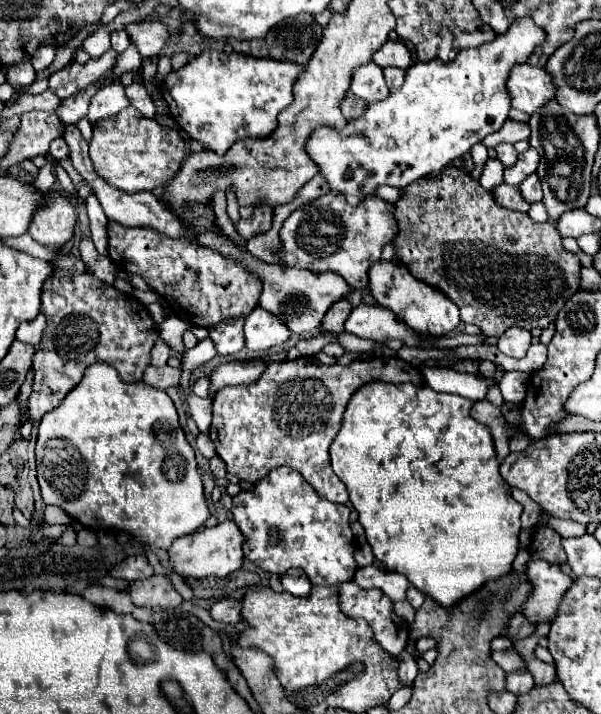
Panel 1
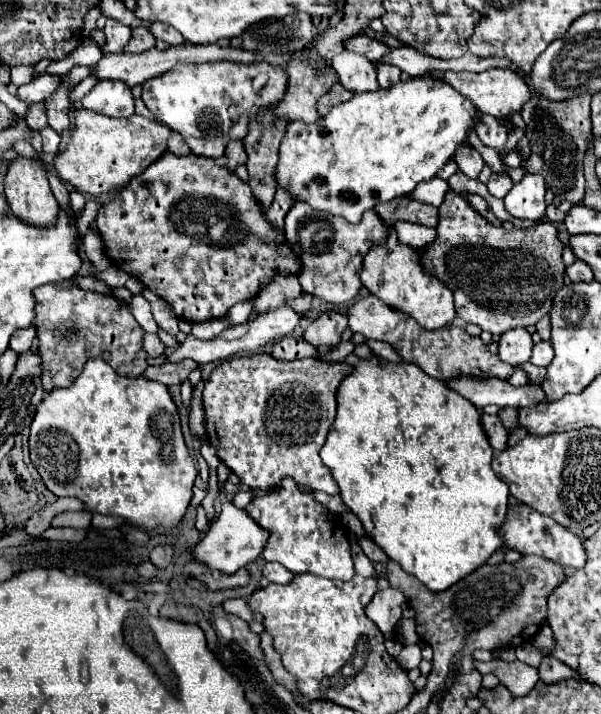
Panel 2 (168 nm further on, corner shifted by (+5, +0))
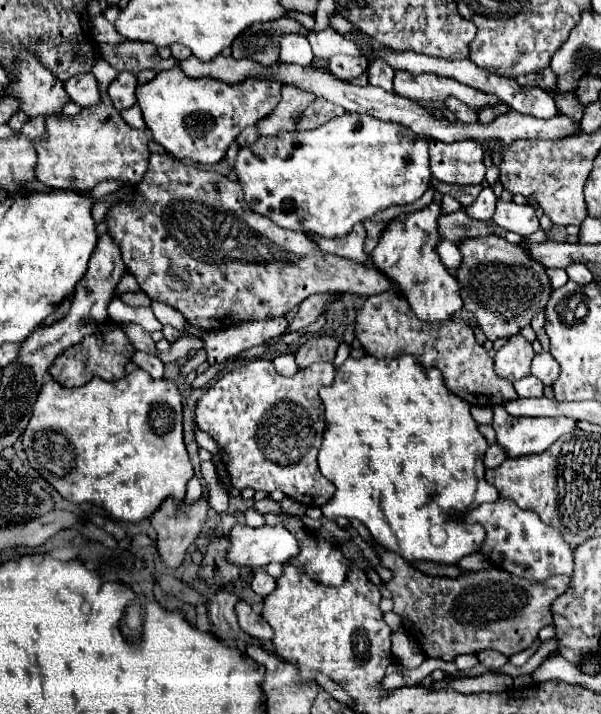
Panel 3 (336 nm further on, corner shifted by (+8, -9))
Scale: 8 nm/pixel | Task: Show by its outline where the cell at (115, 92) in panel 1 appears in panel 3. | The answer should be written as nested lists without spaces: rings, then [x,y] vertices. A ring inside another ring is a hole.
[[[121,72],[107,88],[113,108],[119,112],[131,108],[135,104],[135,88],[137,88],[137,78],[131,72]]]

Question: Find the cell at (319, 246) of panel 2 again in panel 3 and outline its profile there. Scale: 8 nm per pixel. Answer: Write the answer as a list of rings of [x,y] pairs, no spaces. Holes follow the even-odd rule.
[[[355,224],[355,228],[347,236],[335,236],[335,238],[323,238],[315,236],[313,232],[307,232],[307,236],[319,246],[323,254],[337,254],[349,260],[359,260],[359,264],[365,264],[369,260],[363,244],[367,238],[367,232],[363,224]]]

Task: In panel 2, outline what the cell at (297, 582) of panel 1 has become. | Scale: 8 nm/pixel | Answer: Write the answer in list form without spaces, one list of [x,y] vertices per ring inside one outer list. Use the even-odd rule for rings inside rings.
[[[266,563],[262,569],[262,575],[270,581],[270,583],[288,583],[290,577],[294,577],[290,571],[286,571],[286,567],[282,567],[280,563]]]

